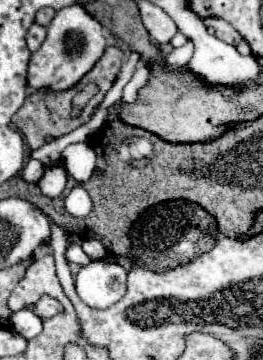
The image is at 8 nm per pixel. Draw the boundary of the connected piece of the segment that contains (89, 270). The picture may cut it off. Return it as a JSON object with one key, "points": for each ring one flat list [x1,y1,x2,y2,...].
{"points":[[92,260,74,278,76,294,92,308,108,308,126,292,126,270,120,264]]}

